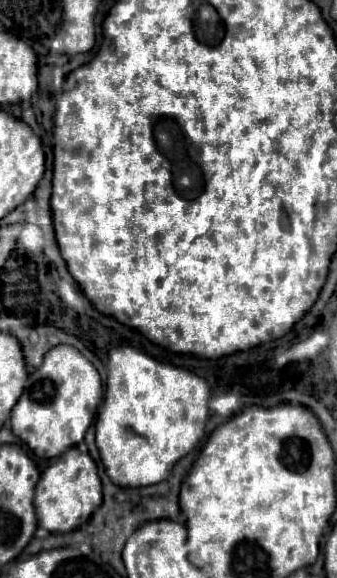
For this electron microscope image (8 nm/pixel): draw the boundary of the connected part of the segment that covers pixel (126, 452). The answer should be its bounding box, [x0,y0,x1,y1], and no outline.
[95,347,210,487]

